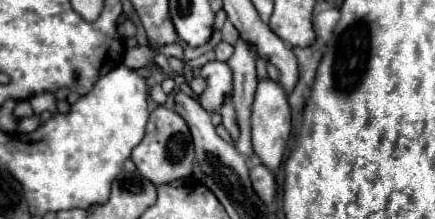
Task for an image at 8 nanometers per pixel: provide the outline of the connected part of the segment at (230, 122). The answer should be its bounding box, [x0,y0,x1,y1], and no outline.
[218,96,240,142]

